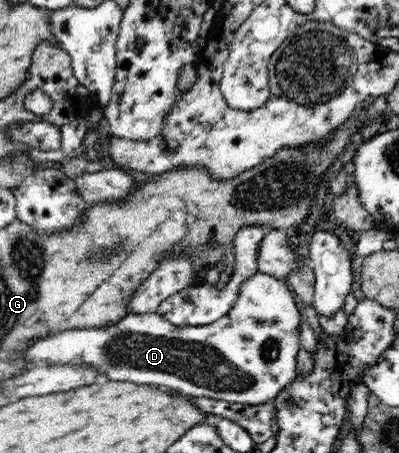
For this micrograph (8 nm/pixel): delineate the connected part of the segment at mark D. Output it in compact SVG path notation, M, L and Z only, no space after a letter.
M254 272L250 278L242 280L240 284L240 292L238 292L238 298L234 302L234 306L218 320L206 324L204 326L178 326L172 324L169 320L166 320L163 316L156 313L146 314L129 314L124 316L118 321L118 324L108 324L108 326L102 326L102 328L74 328L74 330L66 330L66 332L58 332L54 336L48 336L48 338L42 338L38 342L34 342L32 346L28 346L24 350L24 358L30 362L30 364L36 364L36 366L44 367L56 367L58 365L68 364L80 364L80 362L86 362L90 366L94 366L98 370L98 374L104 374L108 376L110 380L118 380L118 382L134 382L134 384L154 384L154 386L168 386L168 388L174 388L174 390L180 390L184 392L188 397L204 397L211 398L227 403L240 403L250 406L256 406L259 404L266 404L271 402L273 398L282 391L296 376L297 372L297 354L298 350L302 347L298 340L298 326L300 326L300 320L302 319L302 306L300 305L298 298L288 288L285 280L274 278L263 272Z

